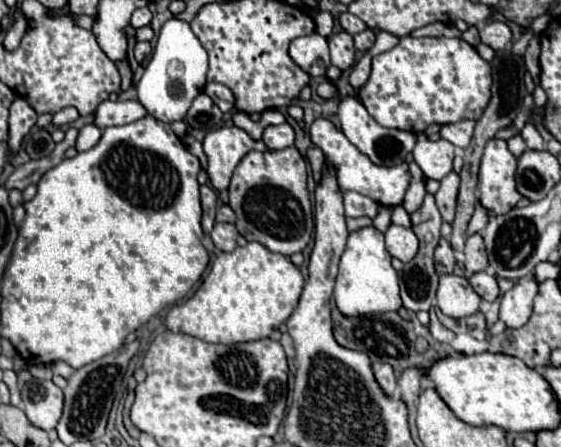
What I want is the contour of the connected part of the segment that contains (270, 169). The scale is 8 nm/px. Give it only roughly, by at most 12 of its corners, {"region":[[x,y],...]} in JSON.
{"region":[[248,152],[228,188],[238,232],[282,256],[314,230],[306,160]]}

